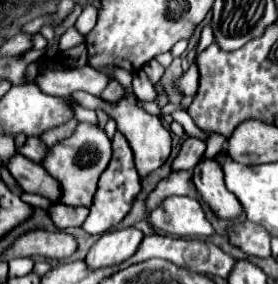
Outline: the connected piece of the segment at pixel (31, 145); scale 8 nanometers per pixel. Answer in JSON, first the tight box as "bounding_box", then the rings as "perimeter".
{"bounding_box":[17,138,47,162],"perimeter":[[[27,138],[25,140],[25,144],[23,146],[19,146],[17,148],[17,152],[19,154],[23,154],[25,158],[29,158],[29,160],[33,160],[33,162],[41,162],[43,160],[43,156],[47,154],[47,146],[39,140],[39,138]]]}

